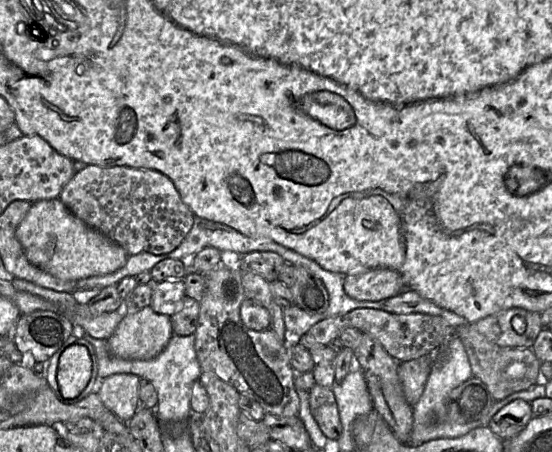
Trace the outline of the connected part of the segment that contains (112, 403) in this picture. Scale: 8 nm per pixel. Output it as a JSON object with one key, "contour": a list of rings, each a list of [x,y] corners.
{"contour":[[[113,374],[94,392],[110,412],[123,423],[128,423],[140,408],[139,381],[134,374]]]}

